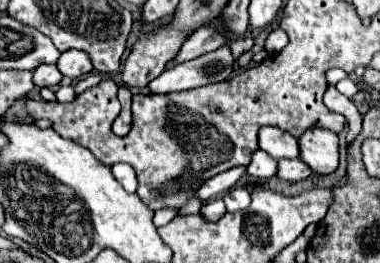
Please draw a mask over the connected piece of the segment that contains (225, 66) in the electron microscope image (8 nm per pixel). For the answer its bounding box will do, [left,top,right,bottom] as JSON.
[148,48,232,94]

